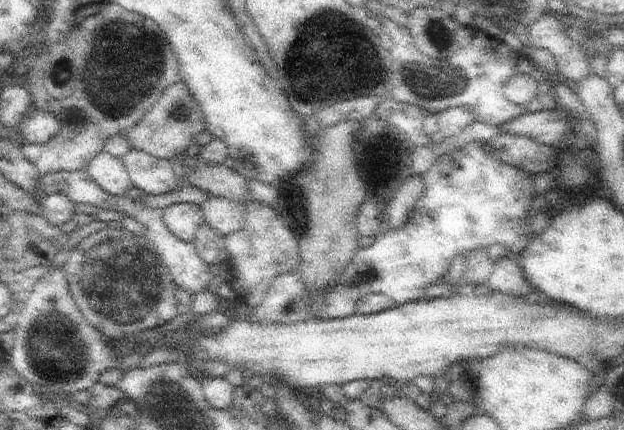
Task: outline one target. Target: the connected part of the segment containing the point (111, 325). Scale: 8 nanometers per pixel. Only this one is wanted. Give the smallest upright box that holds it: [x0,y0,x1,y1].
[63,227,179,341]

